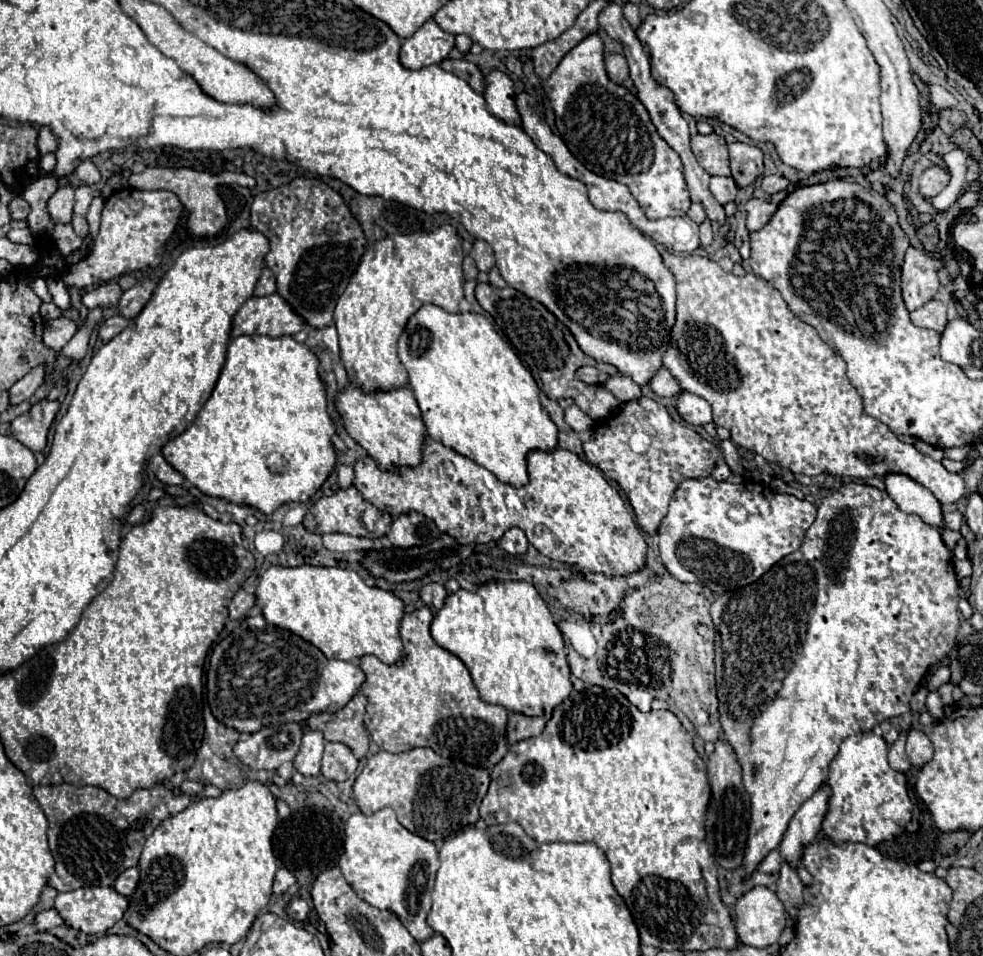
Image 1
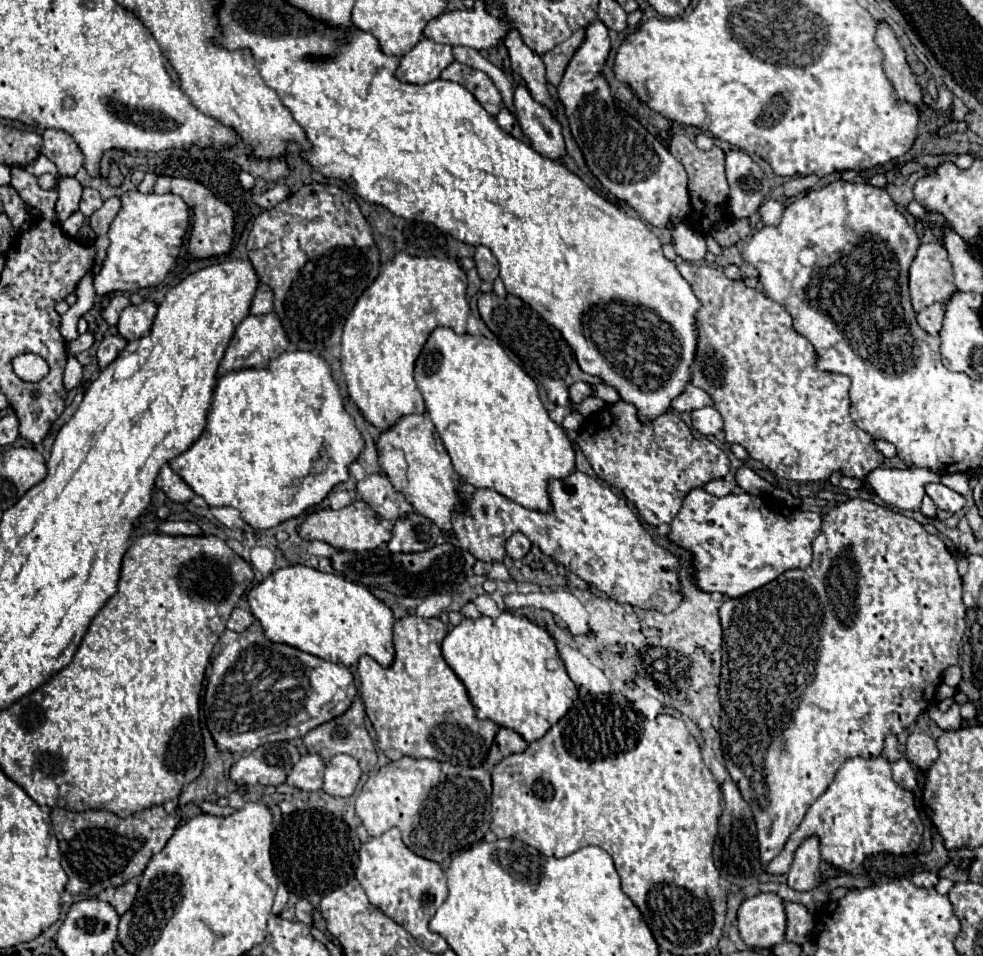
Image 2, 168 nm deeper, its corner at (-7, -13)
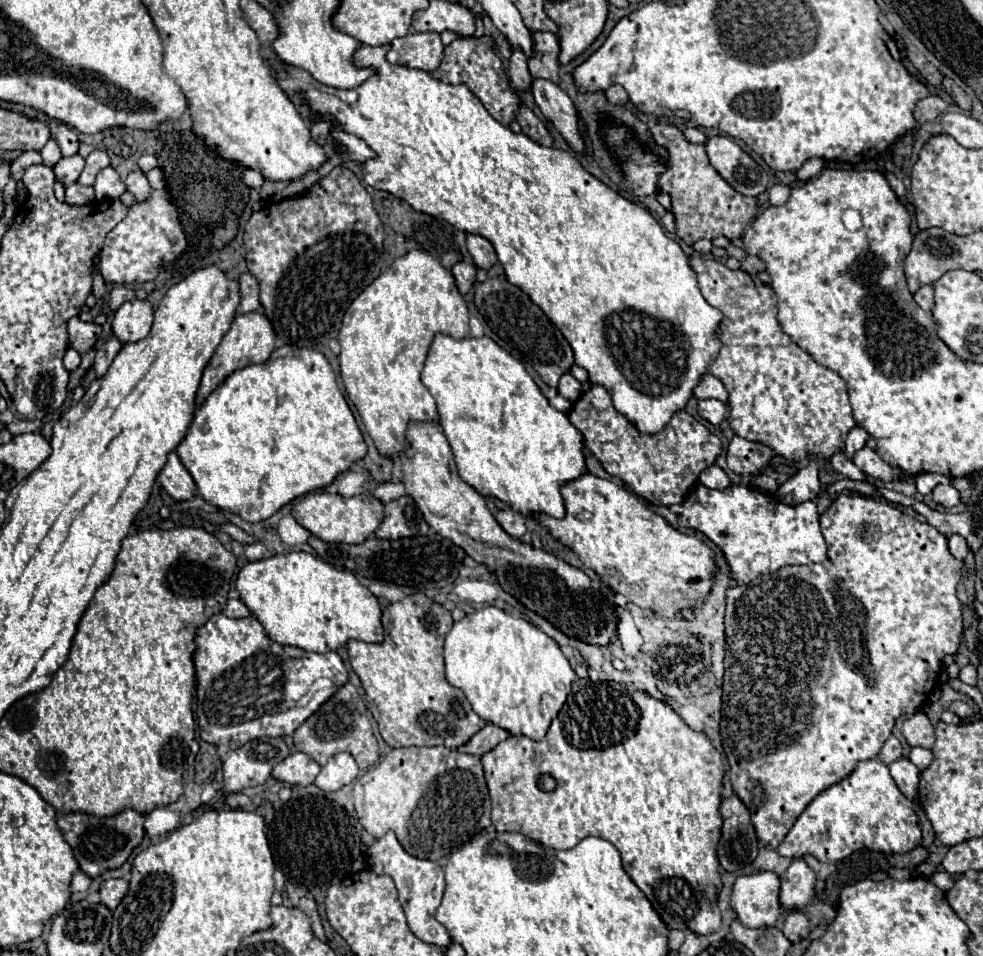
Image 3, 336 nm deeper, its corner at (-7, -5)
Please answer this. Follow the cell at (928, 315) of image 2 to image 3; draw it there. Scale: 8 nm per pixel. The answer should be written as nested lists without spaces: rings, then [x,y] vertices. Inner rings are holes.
[[[921,286],[915,294],[913,294],[915,302],[925,310],[931,312],[933,310],[933,288],[931,286]]]

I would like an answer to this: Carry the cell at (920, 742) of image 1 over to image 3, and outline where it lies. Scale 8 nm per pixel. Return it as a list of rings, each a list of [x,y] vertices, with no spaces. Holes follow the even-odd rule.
[[[915,712],[911,718],[903,722],[903,736],[909,742],[909,746],[933,748],[933,742],[935,742],[933,724],[923,712]]]

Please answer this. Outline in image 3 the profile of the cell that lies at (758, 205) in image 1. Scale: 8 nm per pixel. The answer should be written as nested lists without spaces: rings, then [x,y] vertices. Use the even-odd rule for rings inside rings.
[[[775,184],[769,188],[769,202],[773,206],[781,206],[785,204],[785,200],[789,200],[789,194],[791,194],[791,188],[785,186],[785,184]]]

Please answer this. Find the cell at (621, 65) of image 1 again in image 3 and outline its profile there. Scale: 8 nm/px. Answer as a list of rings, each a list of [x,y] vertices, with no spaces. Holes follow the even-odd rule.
[[[613,84],[613,86],[609,86],[607,90],[605,90],[605,96],[607,96],[607,100],[611,102],[611,104],[619,104],[619,106],[623,106],[623,104],[627,104],[627,92],[625,92],[625,88],[621,88],[619,84]]]

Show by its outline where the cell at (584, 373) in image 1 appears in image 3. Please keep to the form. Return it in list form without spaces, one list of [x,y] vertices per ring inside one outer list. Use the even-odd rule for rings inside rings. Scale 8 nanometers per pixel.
[[[563,374],[561,380],[559,380],[559,394],[563,398],[567,398],[569,402],[577,400],[577,396],[581,396],[581,384],[571,376],[571,374]]]

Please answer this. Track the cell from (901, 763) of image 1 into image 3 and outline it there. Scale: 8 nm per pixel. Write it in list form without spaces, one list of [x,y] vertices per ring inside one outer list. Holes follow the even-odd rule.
[[[901,758],[901,760],[893,762],[893,764],[889,764],[889,772],[891,772],[895,784],[899,786],[899,790],[909,800],[915,800],[917,798],[917,786],[919,786],[919,770],[917,770],[917,766],[909,758]]]

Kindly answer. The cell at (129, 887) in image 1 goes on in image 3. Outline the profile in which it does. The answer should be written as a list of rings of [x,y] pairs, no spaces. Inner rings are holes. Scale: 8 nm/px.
[[[123,878],[101,882],[101,890],[99,890],[101,904],[107,906],[109,910],[115,910],[117,904],[121,902],[121,898],[123,898],[125,892],[127,892],[127,886],[129,886],[129,884],[127,884]]]

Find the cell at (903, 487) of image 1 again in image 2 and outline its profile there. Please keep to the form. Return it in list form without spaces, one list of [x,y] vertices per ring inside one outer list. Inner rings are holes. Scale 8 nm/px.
[[[877,468],[867,476],[875,494],[899,510],[919,512],[925,496],[925,484],[939,482],[939,474],[929,468]]]

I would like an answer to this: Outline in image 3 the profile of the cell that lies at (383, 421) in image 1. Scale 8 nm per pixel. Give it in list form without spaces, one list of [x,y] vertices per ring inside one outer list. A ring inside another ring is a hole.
[[[411,424],[407,440],[411,446],[399,456],[405,476],[403,484],[437,534],[463,548],[477,564],[487,566],[505,592],[551,622],[565,636],[593,646],[607,646],[617,638],[619,616],[613,602],[615,590],[609,584],[591,580],[583,570],[567,564],[563,558],[509,536],[489,512],[485,498],[459,478],[451,446],[437,424]]]

